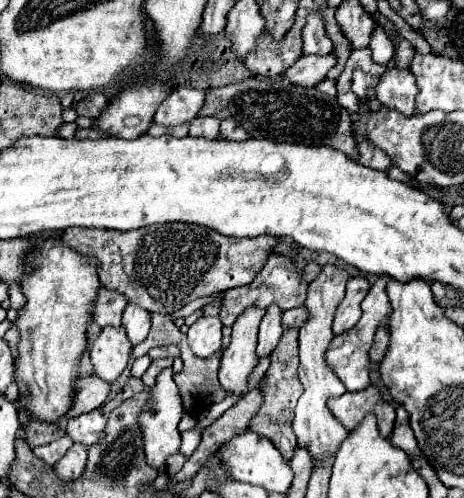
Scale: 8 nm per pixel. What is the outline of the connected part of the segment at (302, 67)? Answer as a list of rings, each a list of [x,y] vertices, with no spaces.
[[[334,52],[326,54],[326,56],[302,56],[292,68],[286,70],[286,76],[290,82],[304,86],[304,88],[312,88],[318,82],[322,82],[328,74],[330,68],[336,66],[336,56]]]

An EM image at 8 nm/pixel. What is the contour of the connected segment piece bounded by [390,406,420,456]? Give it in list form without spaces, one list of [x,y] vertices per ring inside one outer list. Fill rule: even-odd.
[[[404,406],[396,408],[396,424],[394,424],[394,432],[392,432],[392,444],[402,448],[406,454],[420,454],[418,442],[414,438],[414,432],[410,428],[410,416],[406,412]]]

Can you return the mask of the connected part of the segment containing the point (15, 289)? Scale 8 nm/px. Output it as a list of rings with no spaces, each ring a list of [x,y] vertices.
[[[10,286],[8,292],[10,292],[10,304],[12,304],[12,308],[18,312],[18,310],[26,304],[26,298],[24,298],[20,286]]]

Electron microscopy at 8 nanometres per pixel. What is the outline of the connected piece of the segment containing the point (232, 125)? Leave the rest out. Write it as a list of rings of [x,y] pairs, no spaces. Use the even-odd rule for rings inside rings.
[[[224,120],[220,124],[220,136],[224,140],[248,140],[248,134],[244,132],[244,128],[240,128],[236,122],[232,120]]]

